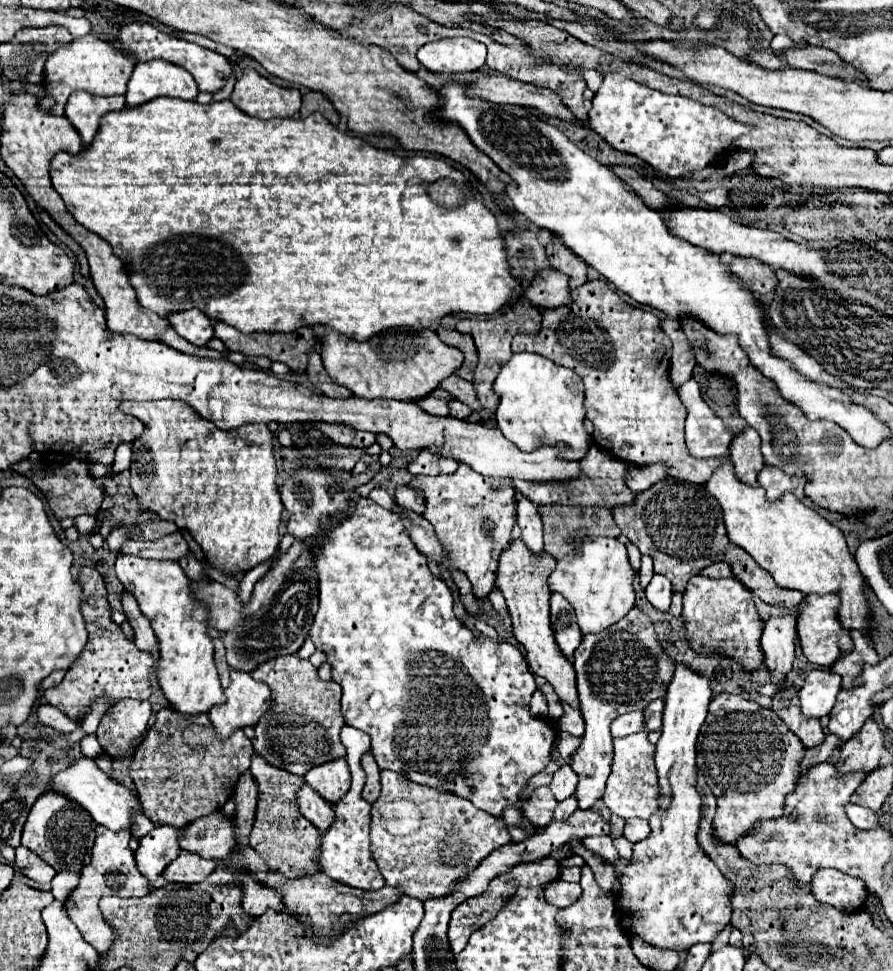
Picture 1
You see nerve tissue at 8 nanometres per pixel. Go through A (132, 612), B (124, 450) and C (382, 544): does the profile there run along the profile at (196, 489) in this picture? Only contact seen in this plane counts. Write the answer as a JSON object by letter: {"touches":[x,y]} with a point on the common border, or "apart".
{"A":"apart","B":{"touches":[131,455]},"C":{"touches":[280,496]}}

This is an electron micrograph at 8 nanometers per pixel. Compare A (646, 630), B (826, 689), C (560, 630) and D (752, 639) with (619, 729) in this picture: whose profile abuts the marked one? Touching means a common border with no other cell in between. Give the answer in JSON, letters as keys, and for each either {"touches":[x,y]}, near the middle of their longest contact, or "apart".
{"A":{"touches":[617,717]},"B":"apart","C":"apart","D":"apart"}

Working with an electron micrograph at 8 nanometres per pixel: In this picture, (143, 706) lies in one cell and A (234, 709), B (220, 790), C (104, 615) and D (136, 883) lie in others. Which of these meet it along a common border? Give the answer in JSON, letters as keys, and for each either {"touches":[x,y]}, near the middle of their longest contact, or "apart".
{"A":"apart","B":{"touches":[143,735]},"C":{"touches":[130,698]},"D":"apart"}

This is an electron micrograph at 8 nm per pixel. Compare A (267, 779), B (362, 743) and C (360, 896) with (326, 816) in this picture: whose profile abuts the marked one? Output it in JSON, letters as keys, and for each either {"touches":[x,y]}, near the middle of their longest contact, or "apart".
{"A":{"touches":[302,812]},"B":{"touches":[331,821]},"C":"apart"}

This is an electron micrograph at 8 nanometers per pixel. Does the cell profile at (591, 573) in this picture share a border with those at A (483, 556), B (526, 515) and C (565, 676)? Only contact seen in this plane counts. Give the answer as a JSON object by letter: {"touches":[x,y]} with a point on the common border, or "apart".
{"A":"apart","B":"apart","C":{"touches":[549,575]}}

